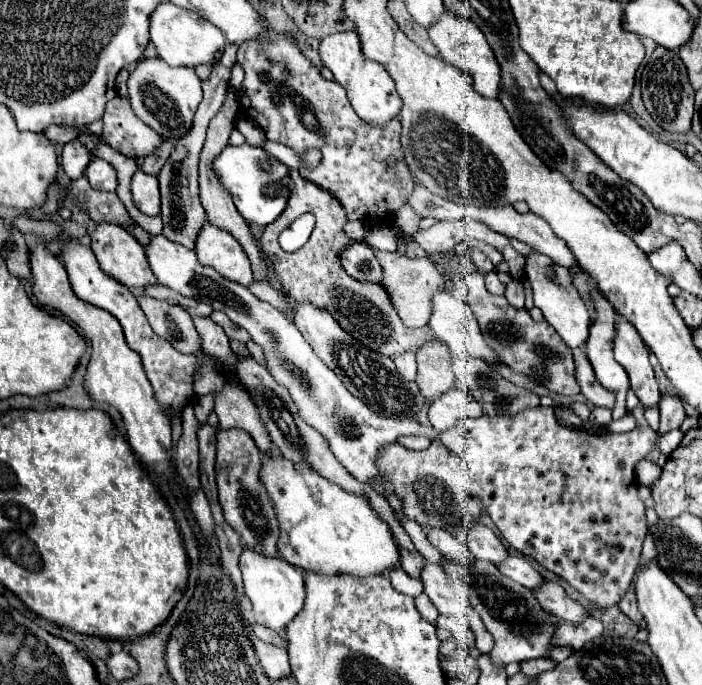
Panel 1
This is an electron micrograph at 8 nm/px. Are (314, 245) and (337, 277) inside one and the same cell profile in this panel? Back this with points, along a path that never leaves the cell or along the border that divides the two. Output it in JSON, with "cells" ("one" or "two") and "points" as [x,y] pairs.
{"cells":"one","points":[[336,273]]}

